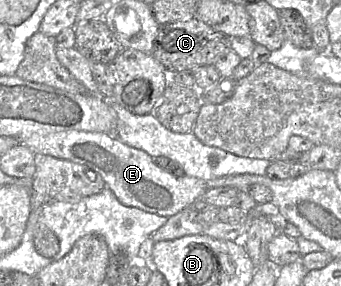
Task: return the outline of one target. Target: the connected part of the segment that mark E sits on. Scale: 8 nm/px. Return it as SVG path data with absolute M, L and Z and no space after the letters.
M78 130L53 133L35 133L28 138L17 140L34 154L51 155L88 167L98 173L118 201L127 207L169 218L181 212L208 189L206 181L182 176L175 177L156 166L152 157L144 151L122 143L115 135L92 133Z

